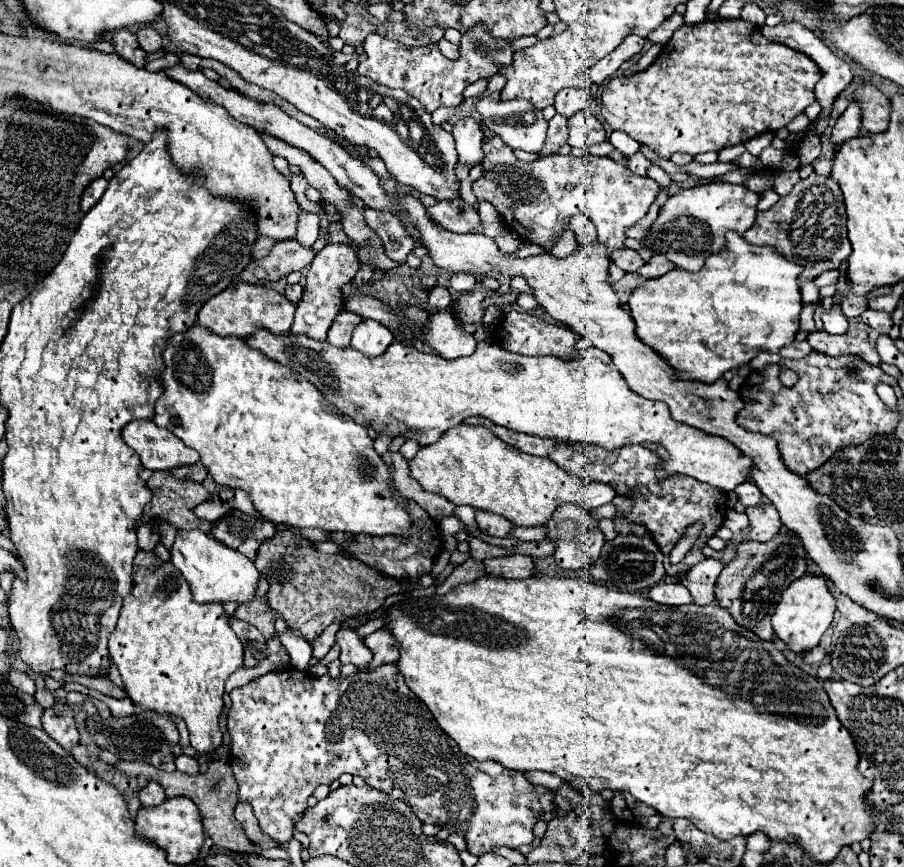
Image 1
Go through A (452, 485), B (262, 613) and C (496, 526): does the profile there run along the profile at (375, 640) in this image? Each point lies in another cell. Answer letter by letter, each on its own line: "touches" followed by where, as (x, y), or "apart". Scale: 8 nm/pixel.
A: apart
B: apart
C: apart

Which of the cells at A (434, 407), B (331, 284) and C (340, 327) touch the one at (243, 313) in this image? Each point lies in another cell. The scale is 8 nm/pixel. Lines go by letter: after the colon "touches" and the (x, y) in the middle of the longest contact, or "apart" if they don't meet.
A: touches (268, 331)
B: touches (293, 317)
C: apart

